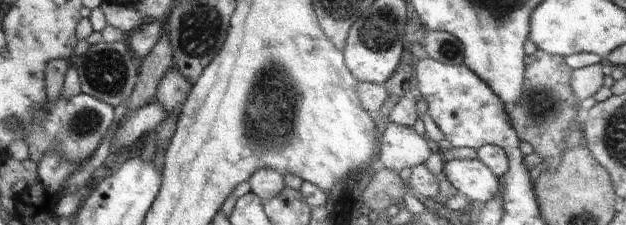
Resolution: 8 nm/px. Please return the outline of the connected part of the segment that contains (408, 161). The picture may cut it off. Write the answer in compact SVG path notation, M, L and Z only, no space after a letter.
M388 121L379 144L378 158L380 166L396 171L422 165L432 154L428 142L418 136L412 127Z

